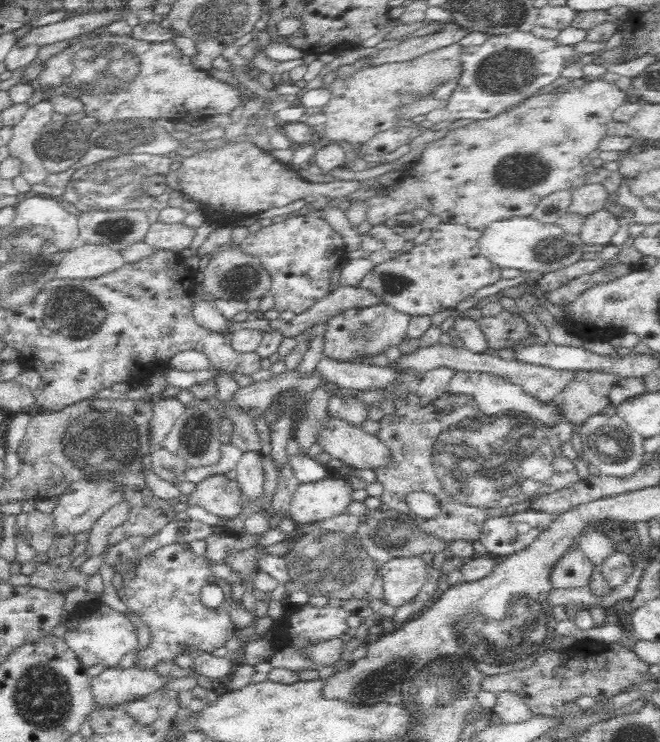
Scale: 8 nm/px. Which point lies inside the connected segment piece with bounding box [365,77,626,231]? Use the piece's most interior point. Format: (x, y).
(538, 148)

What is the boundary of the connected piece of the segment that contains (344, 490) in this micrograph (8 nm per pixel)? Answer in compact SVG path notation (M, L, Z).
M326 478L298 485L287 517L299 527L345 514L353 502L352 491L351 485L343 479Z

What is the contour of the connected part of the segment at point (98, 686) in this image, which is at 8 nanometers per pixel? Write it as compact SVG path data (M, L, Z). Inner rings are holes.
M136 664L128 669L108 667L91 679L91 693L96 707L112 708L156 692L168 682L153 668L136 667Z

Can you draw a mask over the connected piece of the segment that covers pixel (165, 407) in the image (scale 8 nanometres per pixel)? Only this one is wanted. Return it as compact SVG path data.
M159 396L152 399L151 403L153 416L148 426L148 437L150 437L150 445L159 447L186 408L176 397Z

